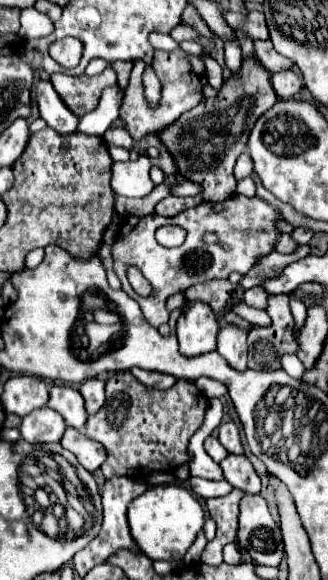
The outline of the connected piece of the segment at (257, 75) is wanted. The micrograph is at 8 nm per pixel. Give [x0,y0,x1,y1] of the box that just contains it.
[160,59,276,203]

